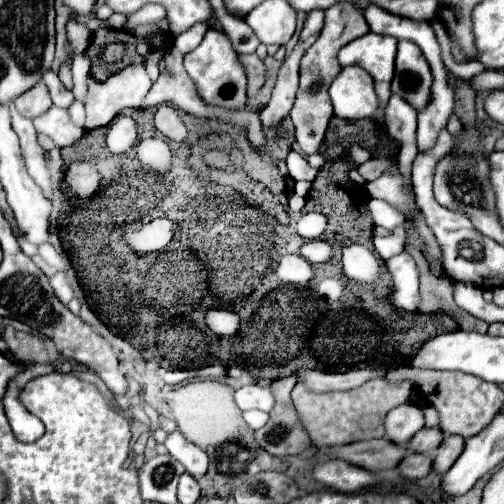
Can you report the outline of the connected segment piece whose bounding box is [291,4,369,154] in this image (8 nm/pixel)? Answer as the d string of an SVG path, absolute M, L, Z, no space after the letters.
M335 4L335 8L325 10L323 30L321 30L317 42L301 58L299 90L297 90L293 110L291 110L291 120L293 120L293 126L295 126L295 138L297 138L297 144L299 144L303 154L317 154L319 152L327 124L333 116L333 106L331 106L327 90L329 90L331 82L337 78L337 74L341 72L341 66L337 62L337 52L345 44L349 44L351 40L355 40L355 38L359 38L367 32L369 32L369 24L361 16L361 12L357 12L357 8L353 8L351 4Z

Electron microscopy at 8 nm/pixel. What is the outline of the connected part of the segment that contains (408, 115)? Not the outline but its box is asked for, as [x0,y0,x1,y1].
[385,96,417,186]

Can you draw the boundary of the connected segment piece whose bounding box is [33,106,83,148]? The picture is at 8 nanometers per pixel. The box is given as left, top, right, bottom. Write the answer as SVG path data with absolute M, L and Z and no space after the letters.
M51 106L47 112L37 116L33 120L33 124L35 124L37 132L47 134L59 148L71 146L77 140L81 140L81 136L83 136L83 130L71 122L69 112L59 106Z

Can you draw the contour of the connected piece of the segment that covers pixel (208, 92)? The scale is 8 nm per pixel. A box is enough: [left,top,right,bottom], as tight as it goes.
[183,28,247,108]

